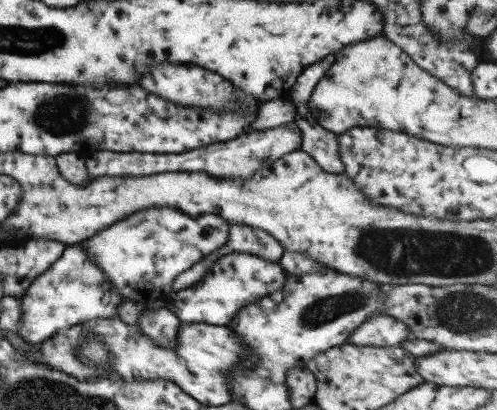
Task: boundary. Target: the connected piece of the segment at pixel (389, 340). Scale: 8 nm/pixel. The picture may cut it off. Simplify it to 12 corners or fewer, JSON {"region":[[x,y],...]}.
{"region":[[375,314],[346,339],[357,346],[397,346],[408,331],[402,321]]}

